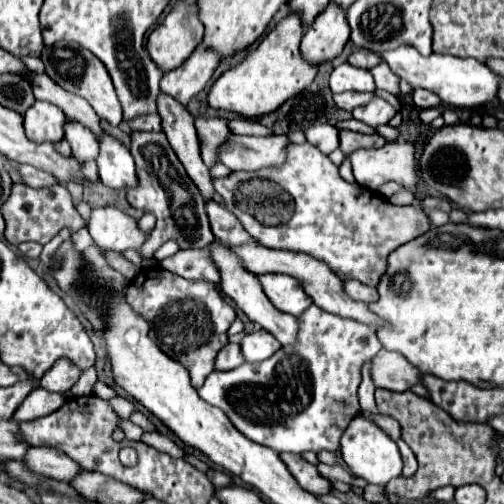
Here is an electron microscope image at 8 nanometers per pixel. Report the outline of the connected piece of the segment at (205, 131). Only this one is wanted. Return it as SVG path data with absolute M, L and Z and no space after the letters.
M194 118L194 126L198 130L198 140L200 140L200 152L202 160L210 168L216 162L216 150L222 142L226 142L230 130L228 122L224 118Z

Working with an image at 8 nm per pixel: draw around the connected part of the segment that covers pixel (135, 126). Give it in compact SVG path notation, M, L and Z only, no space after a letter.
M152 112L148 116L138 116L132 120L132 130L146 130L146 132L160 132L162 130L162 118L158 112Z

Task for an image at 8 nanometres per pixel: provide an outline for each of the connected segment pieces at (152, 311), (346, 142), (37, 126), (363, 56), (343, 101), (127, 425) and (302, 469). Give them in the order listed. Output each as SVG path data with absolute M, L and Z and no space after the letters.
M160 266L142 268L126 288L126 302L148 324L152 342L172 360L184 364L190 372L194 388L204 384L204 378L214 370L218 350L228 344L228 328L236 320L234 308L222 298L218 286L212 282L194 282L180 278Z
M340 130L340 142L342 142L342 152L348 156L352 150L358 148L372 148L376 146L374 142L380 142L382 138L376 134L360 134L360 132L352 132L352 130Z
M36 100L24 114L24 128L32 142L58 142L64 138L66 114L48 102Z
M354 50L350 56L348 56L348 62L356 68L372 68L376 64L380 64L380 56L376 52L370 52L370 50Z
M342 92L342 94L334 94L334 102L338 108L342 110L354 110L356 106L362 106L364 102L368 102L374 94L362 94L362 92Z
M120 420L118 428L124 432L124 436L128 440L140 440L140 436L142 436L142 428L136 426L136 424L132 424L130 420Z
M280 454L280 458L286 462L288 470L292 470L292 476L298 480L298 484L306 492L310 492L314 496L326 496L326 494L332 492L330 480L320 476L316 466L302 460L302 456L298 456L298 454Z

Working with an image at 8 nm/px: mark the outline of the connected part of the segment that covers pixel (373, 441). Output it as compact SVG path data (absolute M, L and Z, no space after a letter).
M356 416L344 430L340 440L340 454L342 454L342 460L350 466L352 474L358 478L364 478L370 484L386 486L390 480L402 476L404 464L402 464L402 456L396 442L390 440L374 422L362 416Z

